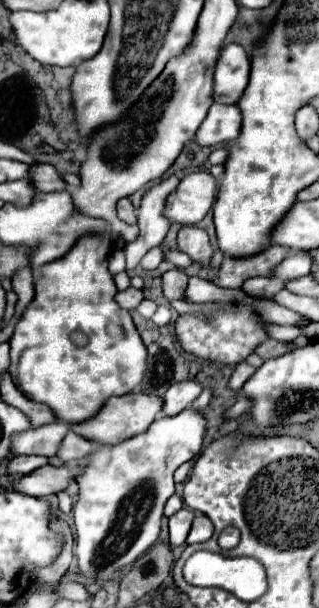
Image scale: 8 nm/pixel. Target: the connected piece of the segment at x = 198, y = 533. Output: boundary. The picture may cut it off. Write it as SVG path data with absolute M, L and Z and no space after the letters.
M195 516L193 520L193 528L187 536L187 544L195 544L195 542L207 542L213 536L213 524L209 522L207 516Z

